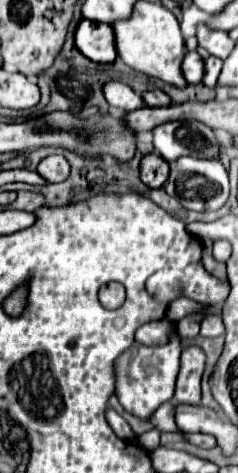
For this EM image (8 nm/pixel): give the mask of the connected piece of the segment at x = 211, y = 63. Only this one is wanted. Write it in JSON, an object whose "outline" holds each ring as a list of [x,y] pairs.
{"outline":[[[208,57],[206,59],[206,77],[202,79],[202,83],[206,85],[206,87],[216,87],[216,79],[218,79],[218,75],[220,75],[220,69],[222,69],[222,59],[218,59],[218,57]]]}

